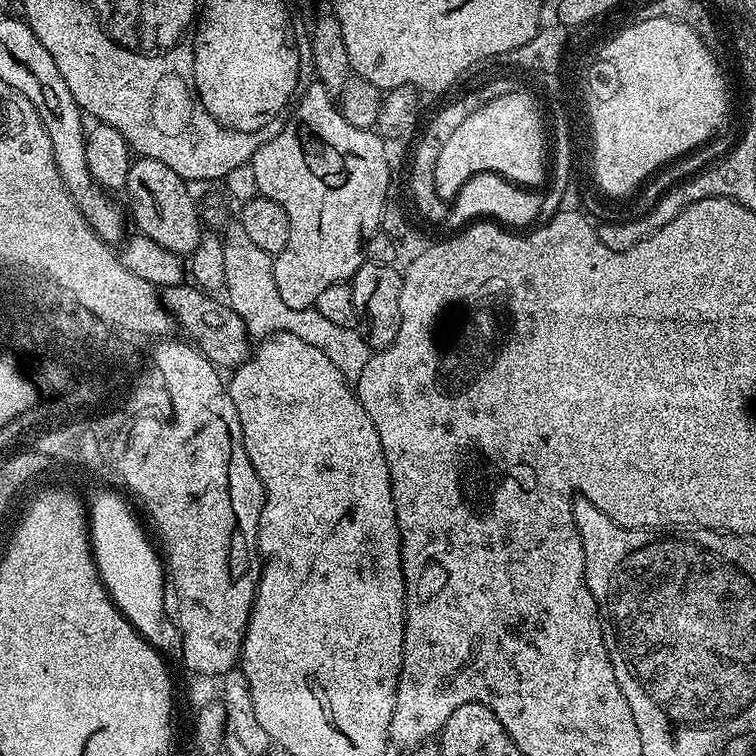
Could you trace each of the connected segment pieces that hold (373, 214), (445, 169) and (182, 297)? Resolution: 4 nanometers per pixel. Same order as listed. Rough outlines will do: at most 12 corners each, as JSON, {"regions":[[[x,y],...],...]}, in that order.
{"regions":[[[312,82],[250,161],[290,218],[294,310],[351,281],[388,198],[385,141]],[[503,94],[450,134],[434,190],[493,172],[540,186],[534,98]],[[192,282],[163,289],[179,331],[217,368],[250,355],[242,318]]]}

